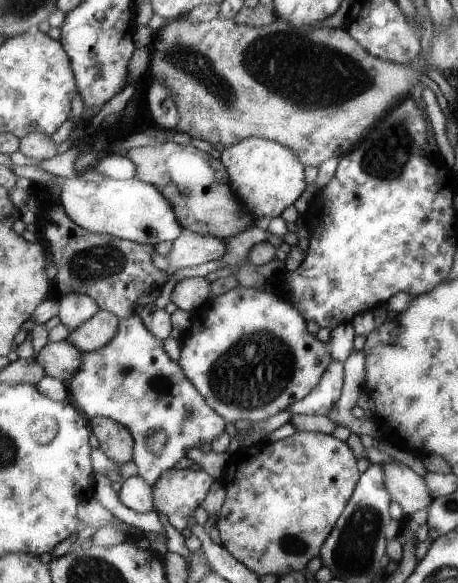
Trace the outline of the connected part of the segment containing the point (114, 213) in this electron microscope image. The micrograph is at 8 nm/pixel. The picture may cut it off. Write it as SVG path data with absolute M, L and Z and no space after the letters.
M80 177L62 182L63 208L77 226L90 233L108 234L152 247L159 243L177 241L182 225L177 212L158 187L133 177L129 180L103 178L85 182Z

